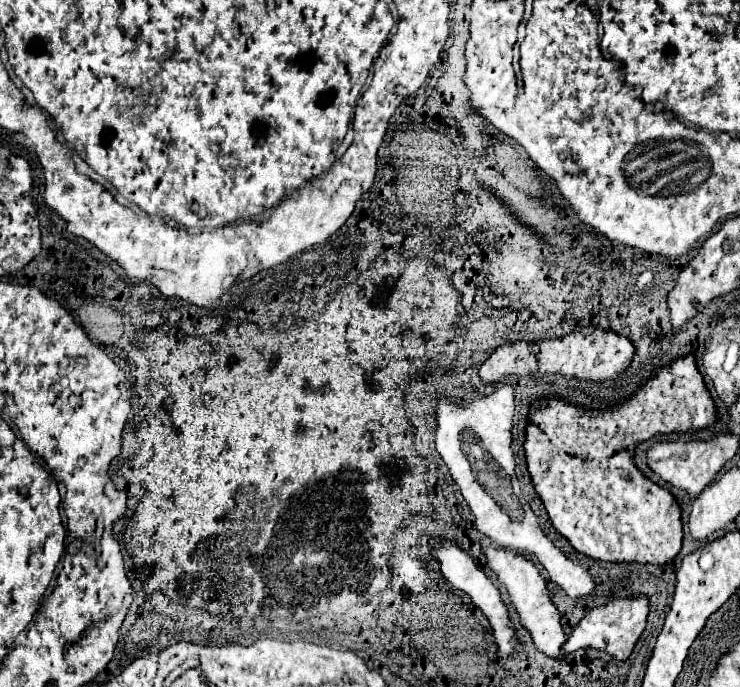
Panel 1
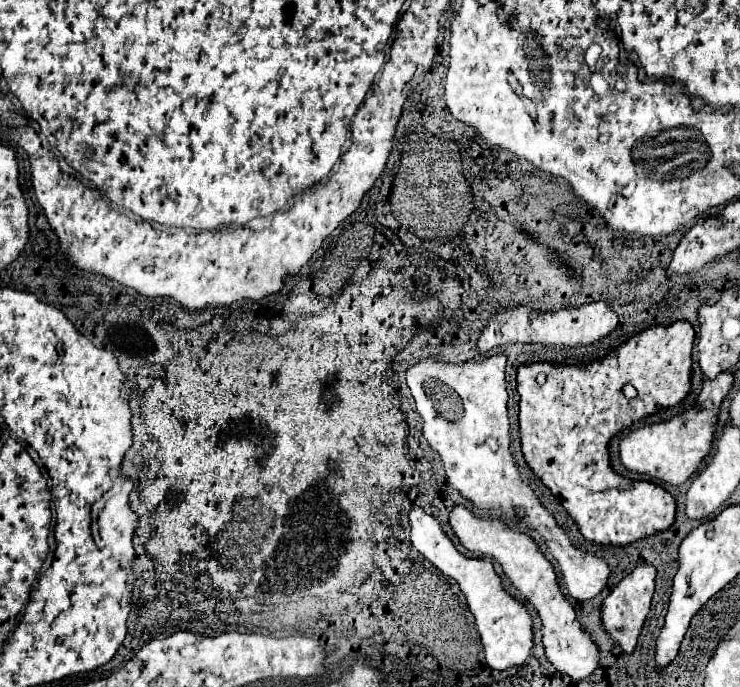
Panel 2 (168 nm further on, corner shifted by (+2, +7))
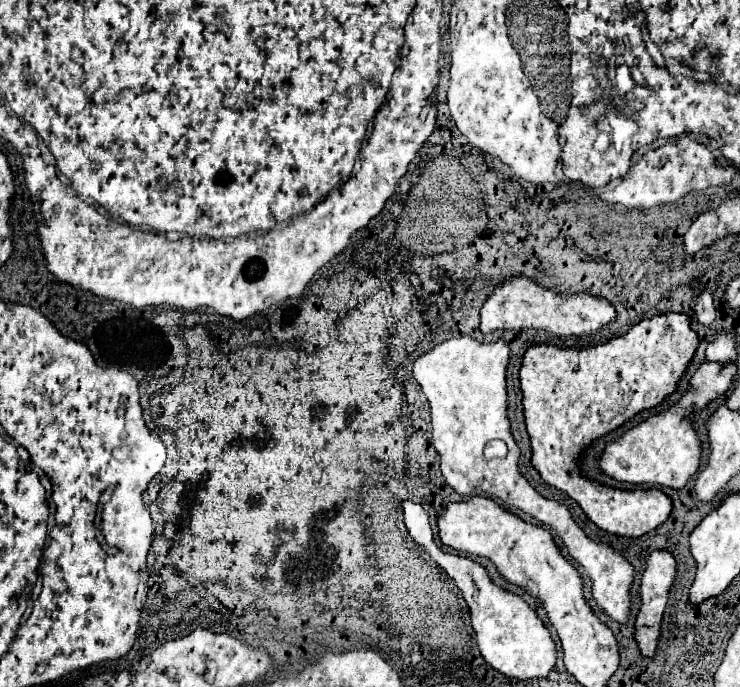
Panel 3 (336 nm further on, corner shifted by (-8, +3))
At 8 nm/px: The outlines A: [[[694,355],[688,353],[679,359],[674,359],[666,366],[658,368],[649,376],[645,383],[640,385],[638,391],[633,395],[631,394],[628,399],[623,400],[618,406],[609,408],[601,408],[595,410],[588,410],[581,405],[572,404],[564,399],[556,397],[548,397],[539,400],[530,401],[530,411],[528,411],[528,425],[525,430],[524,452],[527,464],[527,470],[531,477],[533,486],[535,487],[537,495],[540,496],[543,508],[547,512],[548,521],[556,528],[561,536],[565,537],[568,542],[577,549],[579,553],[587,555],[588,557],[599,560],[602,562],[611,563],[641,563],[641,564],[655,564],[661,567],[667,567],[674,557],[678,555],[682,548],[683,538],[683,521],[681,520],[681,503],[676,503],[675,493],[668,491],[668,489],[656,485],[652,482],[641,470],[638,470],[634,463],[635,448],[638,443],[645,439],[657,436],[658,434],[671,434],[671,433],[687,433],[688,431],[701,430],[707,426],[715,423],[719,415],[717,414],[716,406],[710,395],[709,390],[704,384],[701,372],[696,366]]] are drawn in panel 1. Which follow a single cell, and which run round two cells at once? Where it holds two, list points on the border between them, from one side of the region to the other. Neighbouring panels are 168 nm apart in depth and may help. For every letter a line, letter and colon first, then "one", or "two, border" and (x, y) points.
A: one

